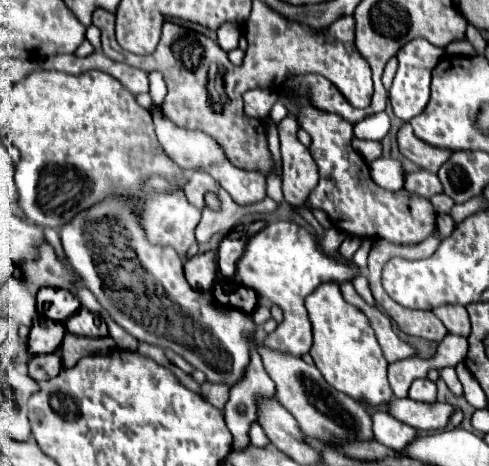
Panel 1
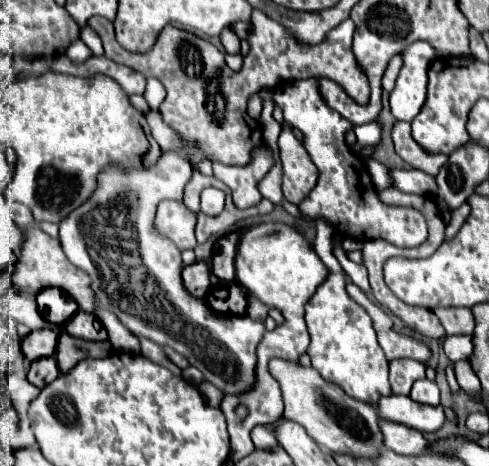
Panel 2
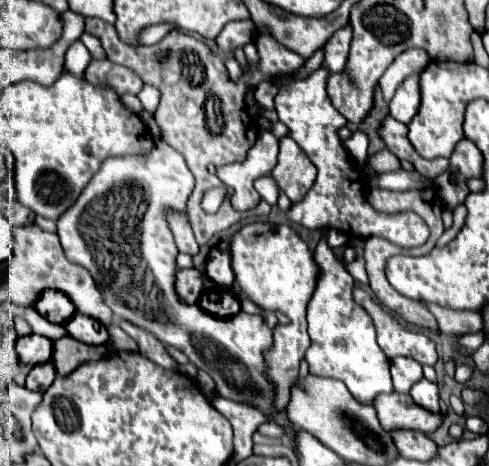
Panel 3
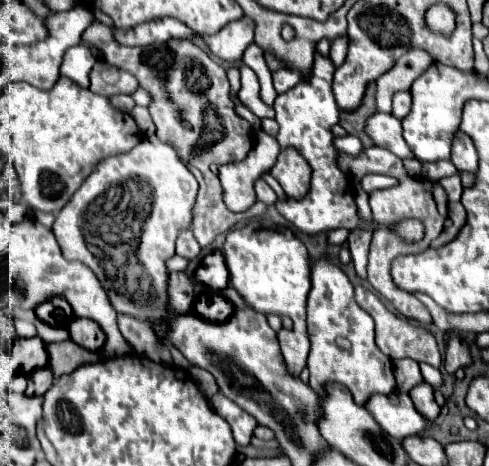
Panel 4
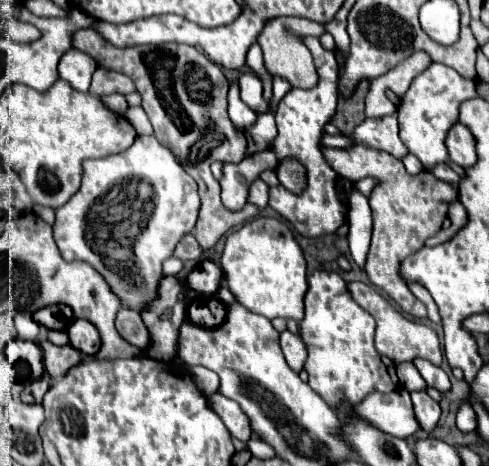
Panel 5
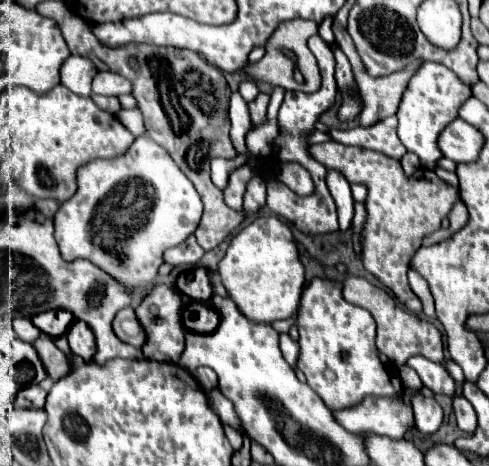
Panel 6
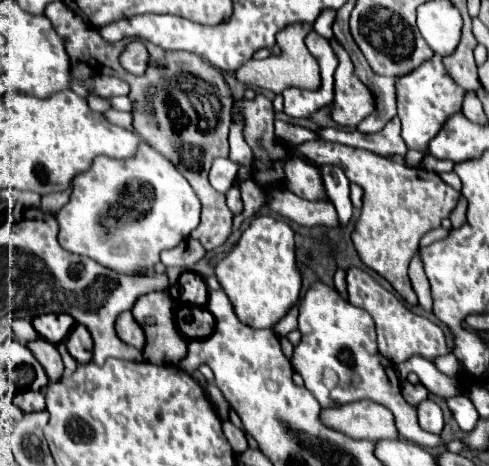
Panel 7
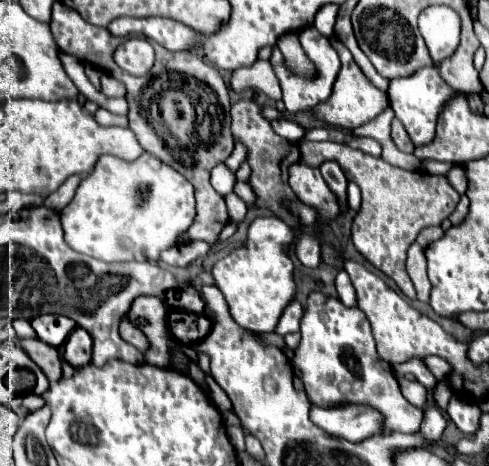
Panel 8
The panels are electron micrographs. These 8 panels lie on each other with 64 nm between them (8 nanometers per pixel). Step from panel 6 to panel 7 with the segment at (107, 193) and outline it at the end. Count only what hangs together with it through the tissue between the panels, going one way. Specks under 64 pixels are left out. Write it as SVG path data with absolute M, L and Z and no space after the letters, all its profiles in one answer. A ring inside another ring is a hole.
M142 142L132 160L98 156L88 172L78 174L74 178L70 202L56 214L56 220L60 224L60 244L68 252L98 260L116 272L132 274L140 270L152 270L154 264L160 262L160 252L164 248L174 248L188 238L188 234L200 222L200 200L196 198L188 180L174 168L174 164L164 160L164 156Z

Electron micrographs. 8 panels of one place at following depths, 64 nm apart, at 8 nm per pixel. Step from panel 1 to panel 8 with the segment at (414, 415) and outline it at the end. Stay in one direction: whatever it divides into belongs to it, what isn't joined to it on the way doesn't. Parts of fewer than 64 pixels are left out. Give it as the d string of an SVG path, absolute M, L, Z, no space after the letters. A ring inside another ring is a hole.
M312 402L310 420L328 434L350 442L360 442L376 432L384 432L380 428L380 416L368 406L338 406L326 410Z

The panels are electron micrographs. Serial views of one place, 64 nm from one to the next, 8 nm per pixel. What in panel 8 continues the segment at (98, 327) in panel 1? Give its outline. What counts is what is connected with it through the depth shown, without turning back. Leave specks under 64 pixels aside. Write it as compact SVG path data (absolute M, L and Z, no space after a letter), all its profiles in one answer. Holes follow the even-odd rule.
M74 328L64 342L64 360L72 368L82 368L92 360L92 338L84 328Z

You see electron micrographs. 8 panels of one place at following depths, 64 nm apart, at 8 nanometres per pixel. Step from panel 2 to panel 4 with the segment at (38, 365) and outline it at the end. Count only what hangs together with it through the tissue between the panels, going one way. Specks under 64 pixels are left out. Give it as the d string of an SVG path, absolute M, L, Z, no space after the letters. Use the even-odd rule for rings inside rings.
M40 368L40 370L36 370L34 372L34 376L32 376L32 394L34 396L42 396L48 388L50 388L50 384L52 384L52 372L50 372L50 368Z

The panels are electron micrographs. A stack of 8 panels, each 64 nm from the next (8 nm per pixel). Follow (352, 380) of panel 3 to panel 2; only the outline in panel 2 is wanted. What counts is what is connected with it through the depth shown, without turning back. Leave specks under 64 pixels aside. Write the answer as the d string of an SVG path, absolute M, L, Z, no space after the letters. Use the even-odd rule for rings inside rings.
M320 220L320 224L316 224L316 230L318 236L314 242L314 252L328 268L328 278L318 286L318 290L306 304L306 324L312 338L308 356L312 360L312 366L324 376L324 380L340 384L348 392L348 396L356 400L376 404L380 396L388 396L392 392L388 382L388 360L376 340L370 316L364 312L364 308L352 302L346 292L346 272L332 252L334 228Z

